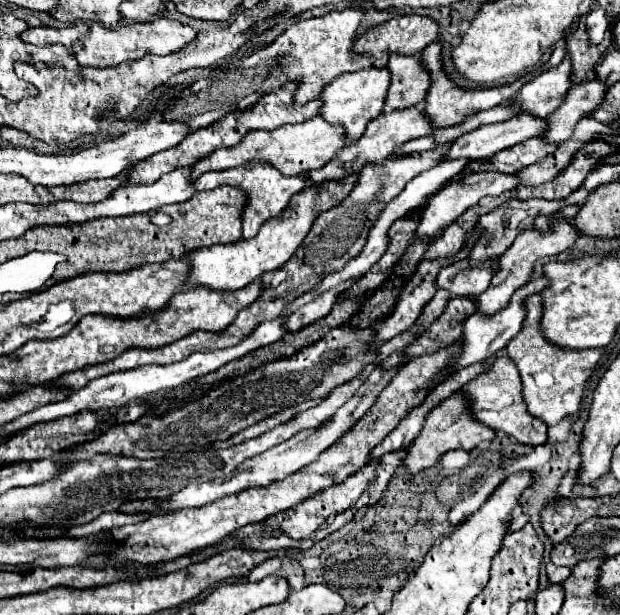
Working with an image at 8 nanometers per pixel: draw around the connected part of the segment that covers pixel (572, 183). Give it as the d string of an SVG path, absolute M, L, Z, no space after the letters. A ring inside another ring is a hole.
M577 156L555 180L547 184L539 184L539 186L515 188L515 196L523 200L527 198L545 198L545 200L567 198L571 192L575 192L581 186L585 176L597 166L597 160L599 158L595 156Z

